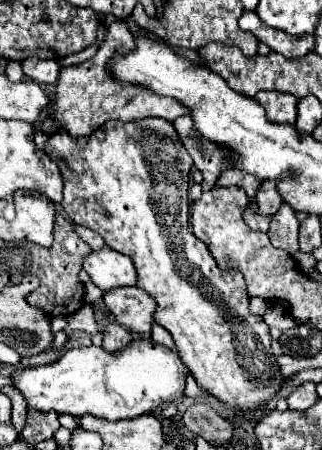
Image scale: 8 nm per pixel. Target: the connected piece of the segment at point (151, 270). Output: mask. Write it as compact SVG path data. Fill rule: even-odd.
M147 117L137 121L109 121L109 129L99 127L85 139L73 139L67 131L57 131L51 139L53 149L61 151L65 159L65 197L61 207L67 217L83 227L97 231L105 245L113 251L129 255L137 275L139 287L155 301L155 323L165 327L179 351L189 373L197 385L219 399L233 415L247 415L261 411L267 401L275 399L285 383L277 357L271 351L269 325L261 317L249 313L249 297L239 271L221 271L211 259L207 247L189 229L189 173L193 167L191 155L185 151L171 121L161 117ZM171 227L177 227L177 249L173 247Z

